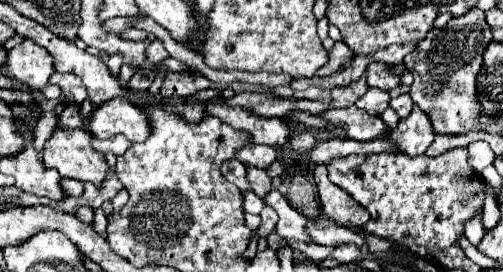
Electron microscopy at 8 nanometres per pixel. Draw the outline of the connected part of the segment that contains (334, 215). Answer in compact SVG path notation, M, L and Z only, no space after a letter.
M325 164L315 166L315 182L319 188L319 200L321 200L323 212L335 224L347 226L347 228L361 228L367 222L369 212L359 202L355 202L353 196L349 196L343 188L339 188L329 180Z

